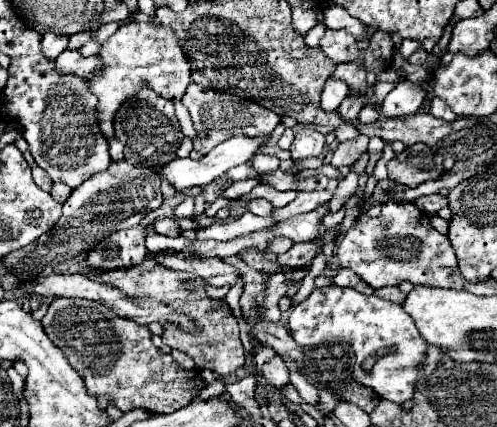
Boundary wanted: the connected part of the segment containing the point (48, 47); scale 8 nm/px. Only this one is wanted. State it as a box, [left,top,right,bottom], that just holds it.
[42,32,68,60]

